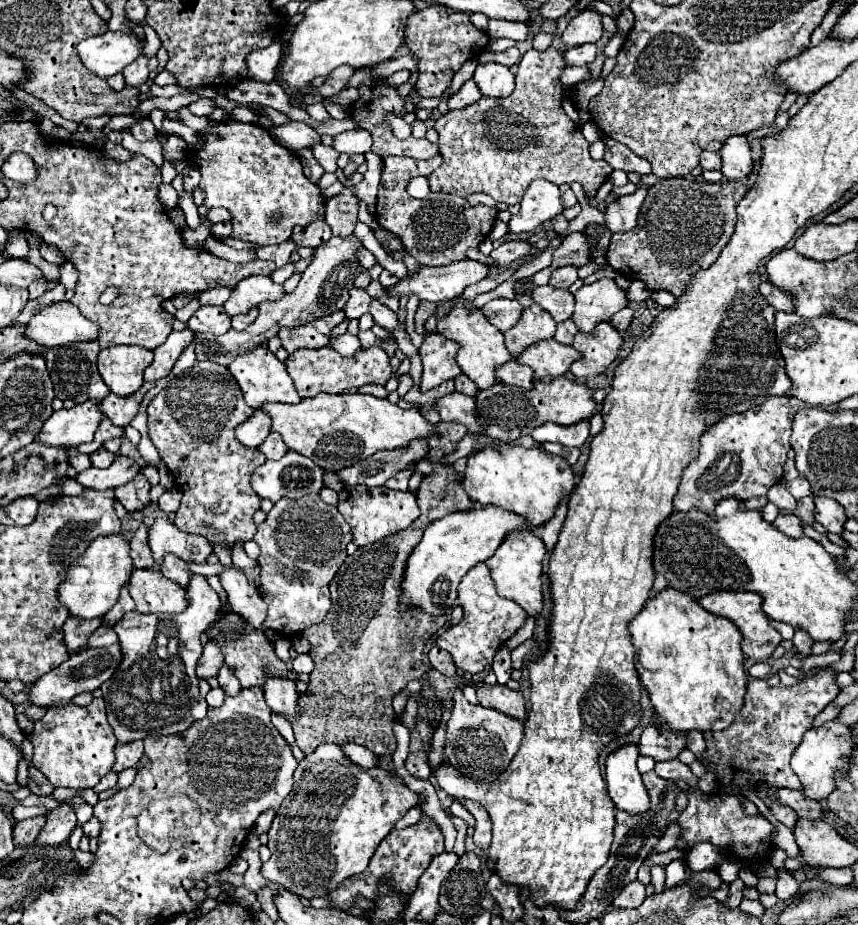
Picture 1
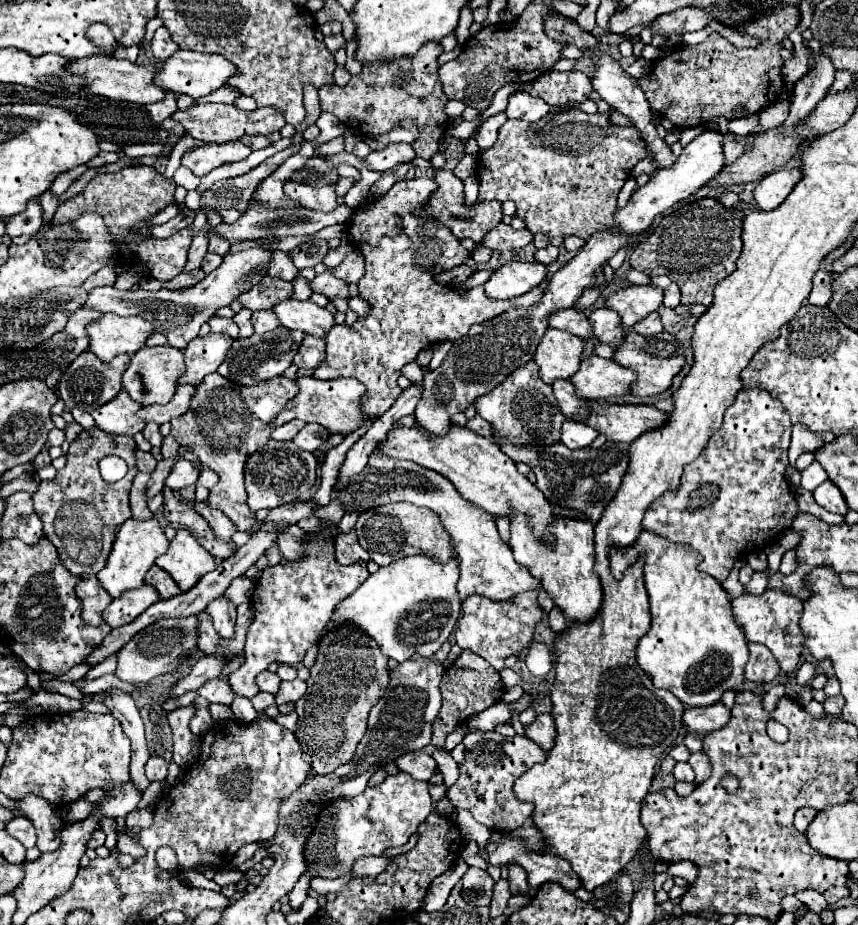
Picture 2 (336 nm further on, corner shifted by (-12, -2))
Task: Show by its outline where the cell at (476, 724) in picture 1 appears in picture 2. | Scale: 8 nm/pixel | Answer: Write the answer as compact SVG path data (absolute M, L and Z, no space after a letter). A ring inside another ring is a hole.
M472 731L464 737L462 743L466 747L466 761L460 767L458 781L446 791L450 803L458 809L470 811L478 823L486 825L492 831L506 833L510 829L522 827L524 821L532 815L532 805L528 805L528 801L516 799L512 787L514 781L522 773L526 773L526 769L530 769L536 763L544 763L546 753L528 737L514 735L510 739L496 731Z

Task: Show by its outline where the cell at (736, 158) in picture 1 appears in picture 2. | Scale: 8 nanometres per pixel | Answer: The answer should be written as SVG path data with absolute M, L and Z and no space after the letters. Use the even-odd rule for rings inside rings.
M778 169L770 175L766 175L762 181L758 181L754 189L754 201L758 209L772 211L776 209L794 189L794 185L800 181L802 173L800 169Z

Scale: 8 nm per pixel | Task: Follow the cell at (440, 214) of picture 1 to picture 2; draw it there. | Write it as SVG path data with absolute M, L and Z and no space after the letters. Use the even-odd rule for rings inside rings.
M436 169L434 181L438 183L438 191L432 193L432 199L428 201L428 205L422 209L420 217L422 219L434 219L440 221L442 225L450 227L452 233L458 239L466 239L470 237L474 243L480 243L484 239L484 235L494 229L500 221L502 221L502 211L500 211L500 201L476 201L472 207L468 207L464 203L464 189L462 189L462 181L448 169Z

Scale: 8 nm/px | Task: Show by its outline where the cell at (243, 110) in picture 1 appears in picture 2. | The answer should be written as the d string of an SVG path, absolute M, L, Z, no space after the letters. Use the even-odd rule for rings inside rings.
M176 51L168 61L164 61L164 69L156 75L156 85L162 89L174 91L174 93L184 93L194 99L200 99L204 95L214 93L222 85L228 83L228 79L236 75L236 67L222 55L208 55L208 53L196 53L196 51Z

